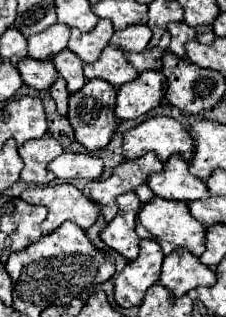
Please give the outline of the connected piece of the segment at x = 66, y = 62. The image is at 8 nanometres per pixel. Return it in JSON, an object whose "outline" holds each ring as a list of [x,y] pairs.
{"outline":[[[63,50],[53,58],[53,64],[57,68],[57,72],[67,80],[67,90],[73,94],[77,90],[81,90],[81,86],[85,84],[85,74],[81,68],[81,60],[77,54],[73,54],[71,50]]]}

